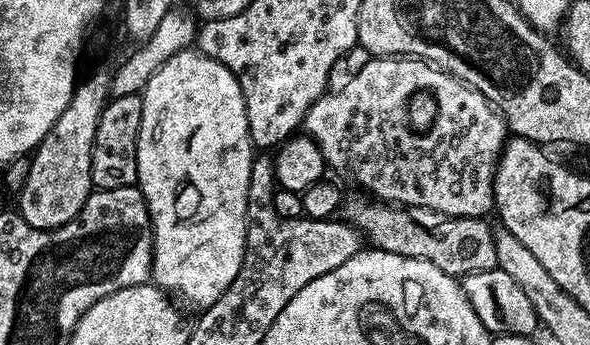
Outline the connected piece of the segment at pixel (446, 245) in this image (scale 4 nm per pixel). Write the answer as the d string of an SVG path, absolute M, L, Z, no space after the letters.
M365 194L359 195L361 196L353 196L350 200L348 197L344 201L343 216L358 232L367 237L368 243L372 247L391 254L406 256L407 258L426 260L435 266L439 266L439 270L443 270L448 276L456 276L458 278L463 278L467 274L475 274L479 270L491 270L497 267L497 251L495 250L495 238L493 237L495 228L494 225L488 224L488 219L480 216L451 216L438 219L438 224L420 224L412 216L414 213L406 210L404 207L394 206L392 203L370 198Z

